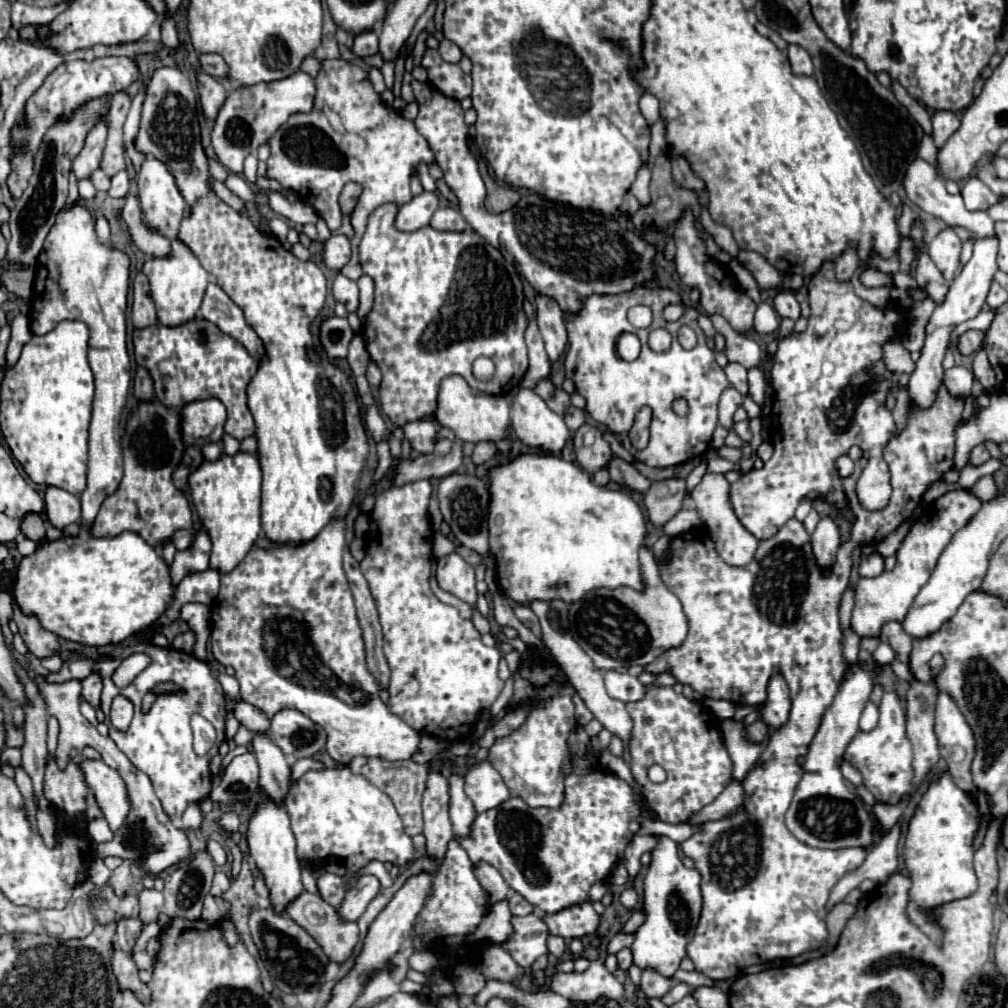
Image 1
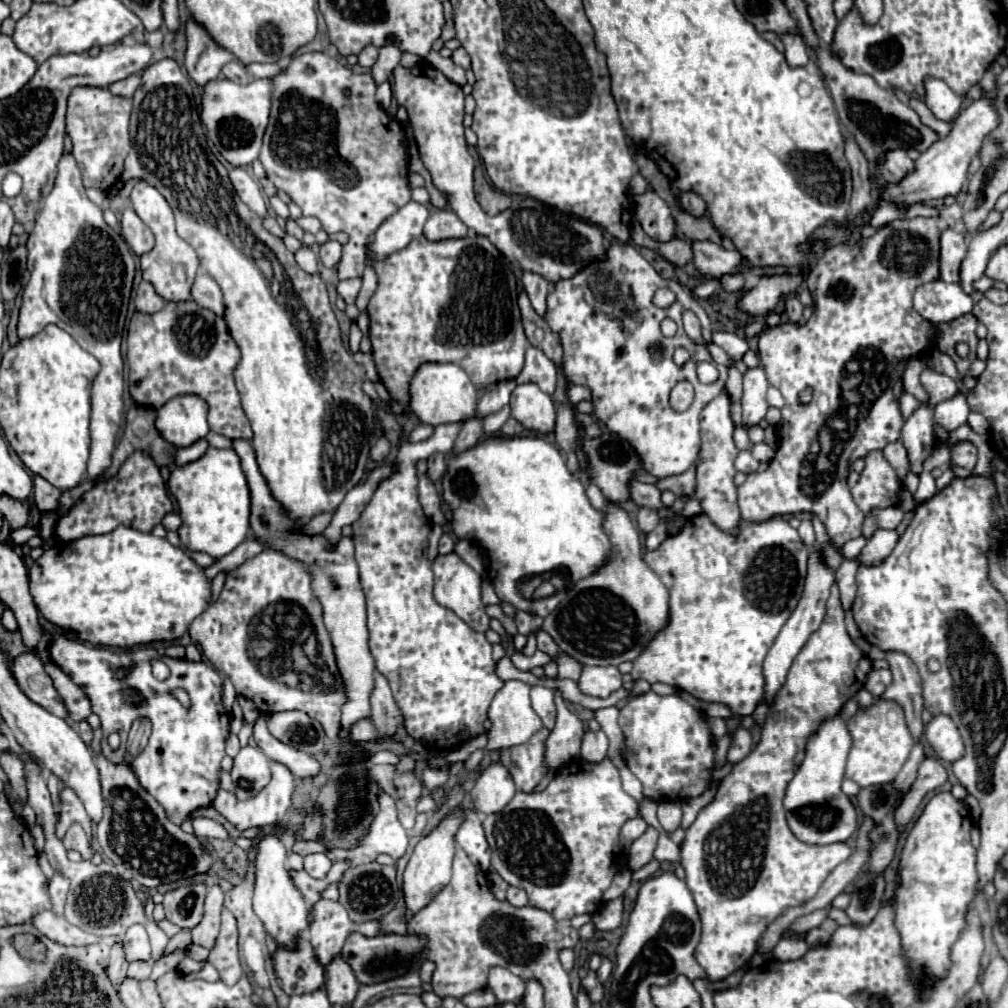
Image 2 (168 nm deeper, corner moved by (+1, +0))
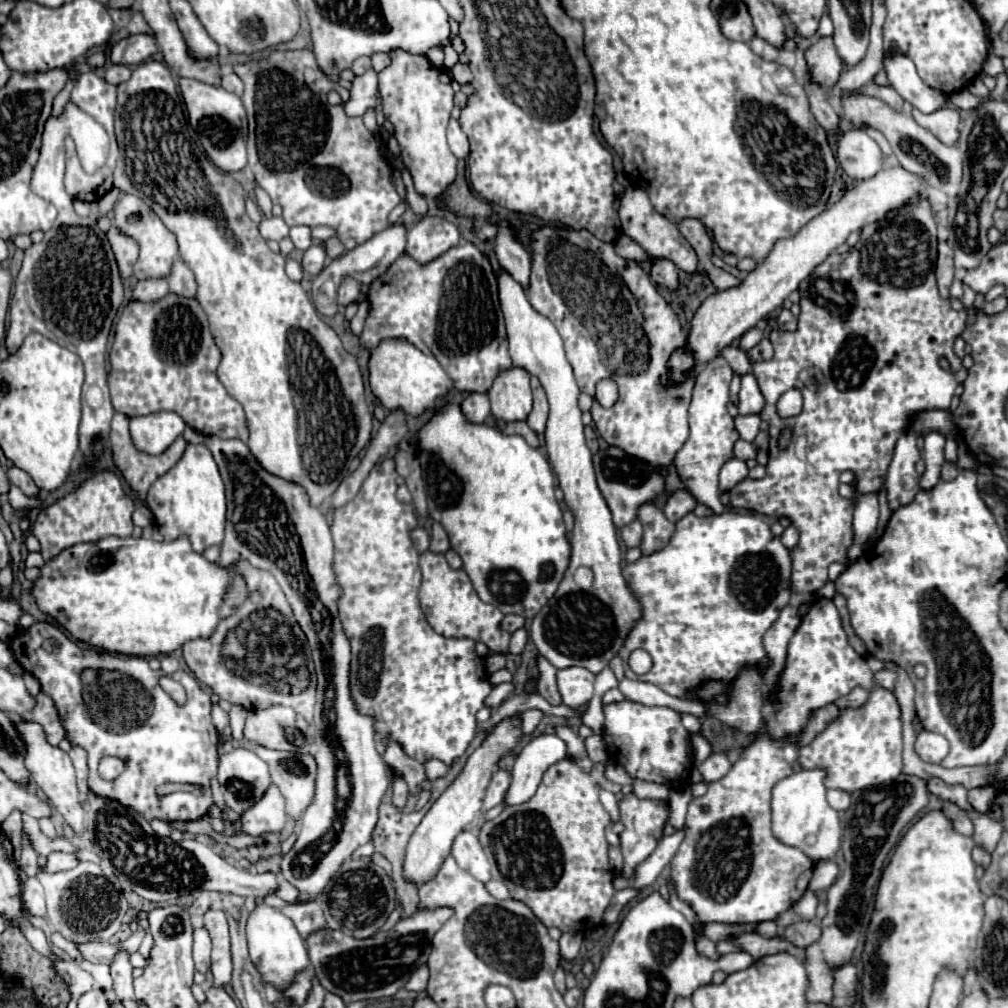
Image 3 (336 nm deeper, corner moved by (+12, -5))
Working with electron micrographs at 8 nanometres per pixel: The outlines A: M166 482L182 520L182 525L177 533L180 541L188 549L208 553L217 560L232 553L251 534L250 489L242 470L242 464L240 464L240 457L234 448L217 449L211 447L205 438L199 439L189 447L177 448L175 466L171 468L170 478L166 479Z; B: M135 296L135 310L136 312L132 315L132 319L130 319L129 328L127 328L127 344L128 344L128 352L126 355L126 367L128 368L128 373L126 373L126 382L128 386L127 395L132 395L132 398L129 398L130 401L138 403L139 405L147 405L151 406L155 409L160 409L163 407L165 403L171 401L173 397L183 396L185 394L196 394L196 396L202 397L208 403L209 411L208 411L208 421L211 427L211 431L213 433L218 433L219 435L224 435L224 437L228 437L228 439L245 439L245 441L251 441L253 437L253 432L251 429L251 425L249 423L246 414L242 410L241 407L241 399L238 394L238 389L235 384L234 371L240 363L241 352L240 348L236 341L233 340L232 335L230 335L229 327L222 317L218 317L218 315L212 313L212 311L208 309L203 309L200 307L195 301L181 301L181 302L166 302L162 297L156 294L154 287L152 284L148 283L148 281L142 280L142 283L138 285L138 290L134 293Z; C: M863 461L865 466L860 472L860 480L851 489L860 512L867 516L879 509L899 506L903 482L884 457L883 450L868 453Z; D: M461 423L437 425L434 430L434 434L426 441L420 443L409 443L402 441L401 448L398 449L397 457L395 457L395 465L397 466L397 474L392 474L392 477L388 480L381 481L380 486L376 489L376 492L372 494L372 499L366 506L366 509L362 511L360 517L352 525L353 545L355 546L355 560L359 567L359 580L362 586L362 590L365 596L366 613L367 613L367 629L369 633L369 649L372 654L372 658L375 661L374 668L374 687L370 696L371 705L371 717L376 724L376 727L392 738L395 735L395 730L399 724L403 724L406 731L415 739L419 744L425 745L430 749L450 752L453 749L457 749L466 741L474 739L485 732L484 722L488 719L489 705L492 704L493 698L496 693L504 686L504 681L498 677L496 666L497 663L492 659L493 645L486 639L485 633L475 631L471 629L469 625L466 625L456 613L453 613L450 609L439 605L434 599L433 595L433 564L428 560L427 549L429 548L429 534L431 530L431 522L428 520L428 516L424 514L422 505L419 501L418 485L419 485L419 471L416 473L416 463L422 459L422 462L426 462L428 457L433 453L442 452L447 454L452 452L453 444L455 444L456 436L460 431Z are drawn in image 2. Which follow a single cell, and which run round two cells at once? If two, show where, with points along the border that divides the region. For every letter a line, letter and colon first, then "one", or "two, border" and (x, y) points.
A: two, border (208, 445), (204, 454), (197, 459), (175, 466)
B: two, border (166, 302), (156, 312), (136, 312)
C: one
D: two, border (375, 668), (387, 680), (403, 723)

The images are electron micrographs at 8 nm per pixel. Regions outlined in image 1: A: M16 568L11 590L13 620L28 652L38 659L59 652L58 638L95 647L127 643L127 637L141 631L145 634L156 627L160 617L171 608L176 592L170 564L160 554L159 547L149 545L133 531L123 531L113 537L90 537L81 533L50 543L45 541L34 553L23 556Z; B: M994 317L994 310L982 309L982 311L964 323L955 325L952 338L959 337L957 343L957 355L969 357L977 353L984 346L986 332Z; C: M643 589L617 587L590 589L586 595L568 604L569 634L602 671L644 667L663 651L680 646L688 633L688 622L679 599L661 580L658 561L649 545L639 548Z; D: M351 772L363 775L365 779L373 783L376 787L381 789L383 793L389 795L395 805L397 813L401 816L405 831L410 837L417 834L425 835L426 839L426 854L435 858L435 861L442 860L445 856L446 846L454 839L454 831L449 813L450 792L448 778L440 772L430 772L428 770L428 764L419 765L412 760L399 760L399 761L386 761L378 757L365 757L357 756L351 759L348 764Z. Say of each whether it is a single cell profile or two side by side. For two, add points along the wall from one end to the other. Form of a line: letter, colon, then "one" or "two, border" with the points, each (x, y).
A: two, border (13, 598), (24, 612), (33, 613), (45, 628), (58, 637)
B: two, border (985, 332), (970, 328), (958, 336)
C: one
D: two, border (429, 771), (425, 780), (425, 788), (421, 795), (422, 833)

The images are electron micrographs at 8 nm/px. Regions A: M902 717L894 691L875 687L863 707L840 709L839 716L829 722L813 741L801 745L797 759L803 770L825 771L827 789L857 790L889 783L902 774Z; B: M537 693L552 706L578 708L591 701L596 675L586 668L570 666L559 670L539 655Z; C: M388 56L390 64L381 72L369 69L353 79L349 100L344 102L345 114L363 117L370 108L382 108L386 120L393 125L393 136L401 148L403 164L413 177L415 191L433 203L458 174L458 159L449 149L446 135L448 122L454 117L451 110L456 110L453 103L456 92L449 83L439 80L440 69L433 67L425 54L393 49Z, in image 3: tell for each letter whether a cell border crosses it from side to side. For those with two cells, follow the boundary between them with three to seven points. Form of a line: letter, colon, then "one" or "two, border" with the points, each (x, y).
A: one
B: two, border (558, 671), (555, 674), (555, 682), (562, 704)
C: two, border (378, 72), (377, 94), (380, 105)

